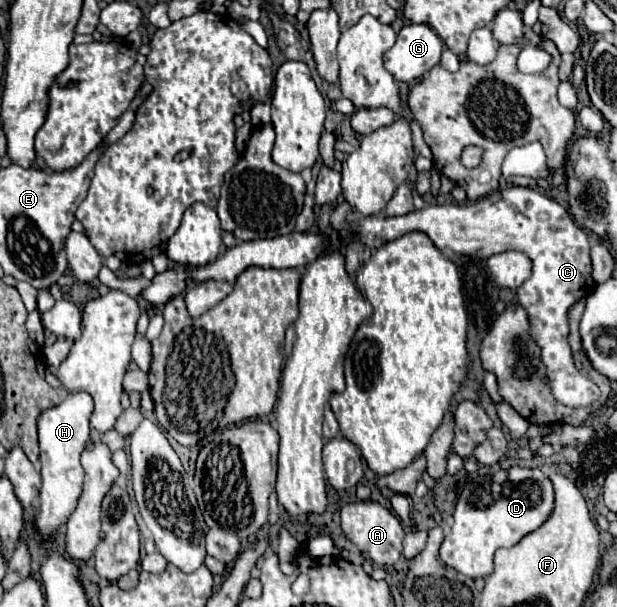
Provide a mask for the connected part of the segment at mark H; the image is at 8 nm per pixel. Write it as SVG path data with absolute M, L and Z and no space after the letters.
M68 392L60 404L42 410L38 416L42 488L40 488L40 512L36 516L36 528L44 536L52 536L76 508L84 480L80 454L84 450L86 440L90 438L88 420L92 410L94 410L94 400L88 392L76 392L76 394Z

